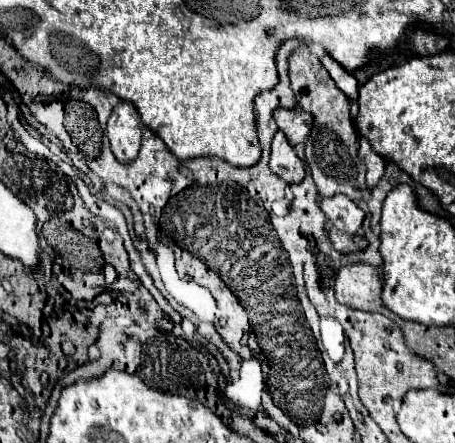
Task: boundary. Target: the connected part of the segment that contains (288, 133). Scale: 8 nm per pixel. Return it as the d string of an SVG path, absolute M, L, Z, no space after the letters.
M277 109L273 113L273 119L277 123L277 129L285 133L285 137L291 145L303 143L309 135L309 127L313 123L311 113L301 111L301 109Z

